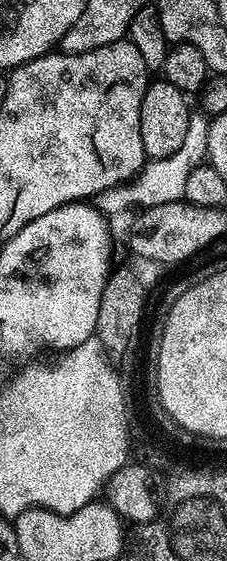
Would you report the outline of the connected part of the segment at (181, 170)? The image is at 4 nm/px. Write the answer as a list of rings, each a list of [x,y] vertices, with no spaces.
[[[191,113],[183,145],[175,154],[165,159],[146,161],[142,170],[132,180],[109,187],[101,195],[95,196],[94,207],[106,216],[113,216],[133,205],[137,205],[137,208],[152,208],[155,205],[167,205],[169,202],[182,199],[187,177],[196,163],[202,163],[206,159],[209,124],[210,119],[204,113]]]

